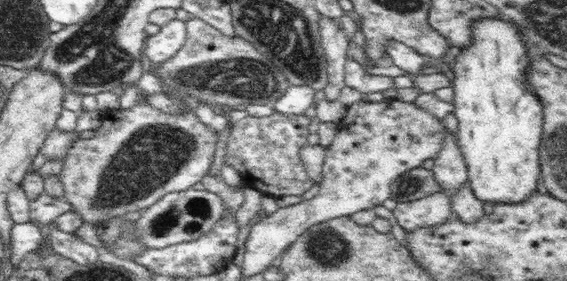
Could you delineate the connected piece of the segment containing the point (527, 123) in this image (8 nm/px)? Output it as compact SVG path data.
M479 19L472 24L472 43L465 49L462 50L457 55L457 60L455 60L455 66L453 66L453 71L455 72L455 79L452 82L454 88L454 115L458 120L458 145L461 149L461 154L463 155L465 166L468 172L468 181L473 195L481 201L481 203L490 202L495 203L522 203L534 193L534 190L538 189L541 185L540 181L540 142L541 142L541 132L543 132L543 105L537 95L533 93L533 87L525 81L525 75L523 71L526 70L528 66L529 58L527 57L527 51L523 47L523 41L521 41L521 35L523 31L515 25L515 23L510 22L510 20L505 19Z

